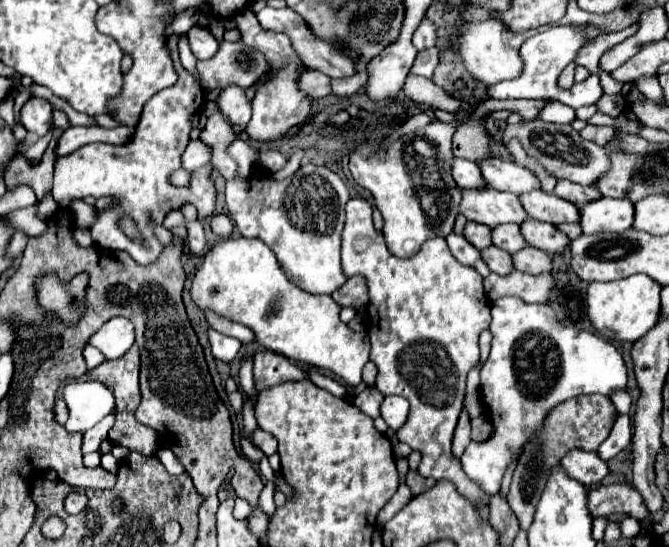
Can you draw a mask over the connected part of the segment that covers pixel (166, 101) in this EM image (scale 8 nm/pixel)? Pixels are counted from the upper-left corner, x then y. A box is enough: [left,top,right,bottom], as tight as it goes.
[52,35,216,265]

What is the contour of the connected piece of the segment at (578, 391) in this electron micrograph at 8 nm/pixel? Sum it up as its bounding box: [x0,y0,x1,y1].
[460,297,626,493]

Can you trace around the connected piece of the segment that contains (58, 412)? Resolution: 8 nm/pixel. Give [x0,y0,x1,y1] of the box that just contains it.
[54,388,69,423]

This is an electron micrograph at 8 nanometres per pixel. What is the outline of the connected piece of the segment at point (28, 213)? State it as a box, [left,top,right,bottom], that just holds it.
[8,201,42,235]

